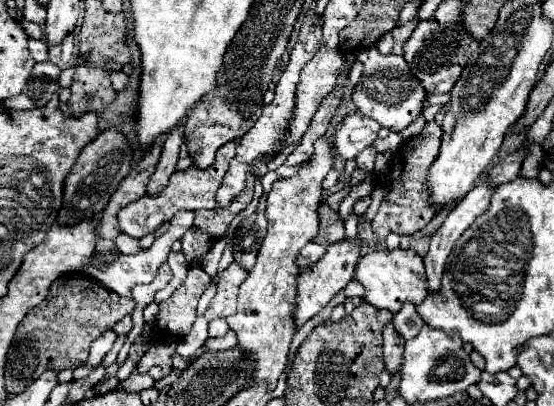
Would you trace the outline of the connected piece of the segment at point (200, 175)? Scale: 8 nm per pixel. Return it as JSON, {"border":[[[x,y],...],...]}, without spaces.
{"border":[[[234,141],[226,143],[226,145],[222,145],[218,149],[216,159],[214,159],[214,163],[208,169],[198,169],[196,165],[190,165],[186,171],[176,171],[170,177],[166,189],[160,195],[156,195],[156,197],[146,195],[146,197],[138,199],[136,203],[126,205],[118,213],[120,231],[126,233],[126,235],[130,235],[130,237],[140,239],[140,237],[144,237],[148,233],[154,233],[162,223],[170,221],[174,217],[174,213],[180,211],[180,209],[192,209],[192,211],[198,211],[198,209],[216,209],[218,207],[216,205],[216,191],[218,191],[218,185],[222,183],[222,177],[224,177],[224,173],[228,169],[230,159],[234,157],[234,153],[236,153],[236,143]]]}

